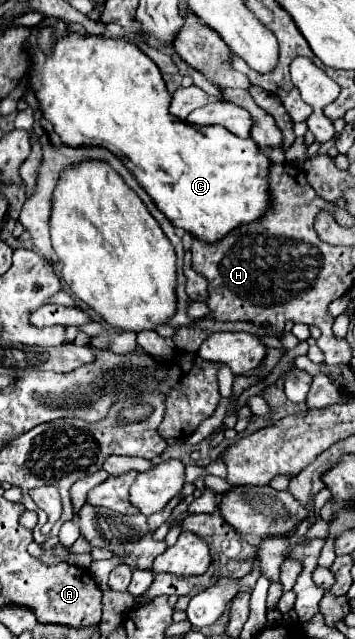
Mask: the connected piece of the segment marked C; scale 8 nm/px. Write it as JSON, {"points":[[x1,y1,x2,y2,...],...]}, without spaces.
{"points":[[43,17,43,21,31,29,29,41,25,43,27,51,29,51,29,87,35,93,37,101,39,101,39,109,43,113,43,117,53,125,55,133,59,133,61,141,65,145,77,147,77,145,103,145,109,151,113,151,115,155,125,159,125,167,129,171,133,171,133,175,137,177,139,185,149,193,149,197,155,201,157,209,161,213,165,213,165,217,175,225,185,229,191,235,199,235,199,239,207,239,207,243,213,243,215,239,221,239,223,235,227,235,227,231,239,227,239,223,249,223,255,221,259,217,261,211,267,209,269,205,269,187,267,187,267,175,269,175,269,157,257,147,255,141,251,139,241,139,237,135,233,135,231,131,227,131,221,125,189,125,187,121,177,119,175,115,169,113,169,105,171,105,171,95,165,87,165,81,161,77,159,67,133,43,129,43,127,39,111,39,107,35,91,35,91,33,79,33,79,31,69,31,67,23,63,19,57,17]]}

